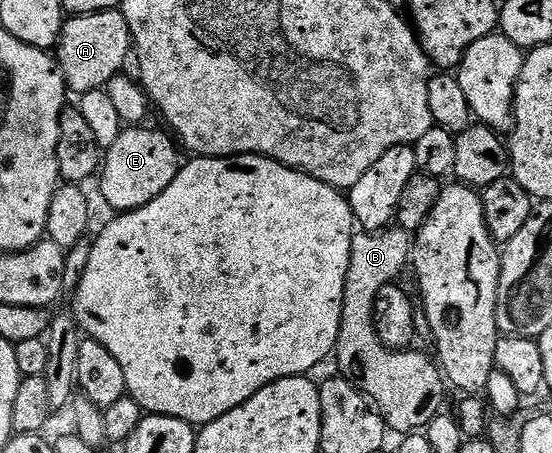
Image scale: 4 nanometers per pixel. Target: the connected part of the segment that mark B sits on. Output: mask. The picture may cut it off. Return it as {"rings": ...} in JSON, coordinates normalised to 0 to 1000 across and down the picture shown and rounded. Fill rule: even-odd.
{"rings":[[[699,501],[688,510],[654,510],[641,521],[639,534],[636,536],[636,581],[629,589],[629,625],[621,634],[621,695],[618,698],[618,720],[614,722],[614,744],[611,748],[611,766],[607,773],[607,797],[611,788],[609,821],[623,832],[625,839],[638,845],[649,863],[659,868],[663,879],[672,887],[676,901],[690,914],[690,923],[697,929],[699,940],[703,940],[710,954],[714,947],[716,954],[726,956],[725,960],[754,958],[757,951],[768,949],[783,921],[792,918],[795,909],[795,896],[792,896],[792,832],[795,841],[793,808],[790,804],[784,804],[786,808],[777,806],[775,792],[763,779],[748,779],[750,775],[705,773],[688,757],[688,751],[681,740],[681,726],[676,720],[676,680],[679,678],[687,642],[690,642],[697,629],[714,627],[714,623],[721,618],[717,611],[723,609],[732,594],[736,600],[743,576],[745,523],[743,517],[736,514],[734,508],[725,501]]]}

